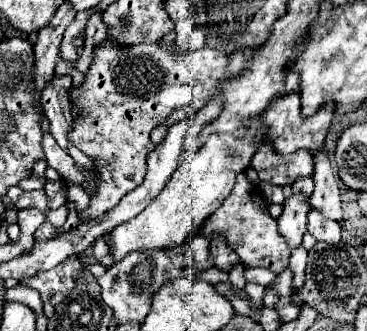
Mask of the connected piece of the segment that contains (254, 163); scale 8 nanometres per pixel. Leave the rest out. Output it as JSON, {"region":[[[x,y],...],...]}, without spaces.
{"region":[[[261,145],[251,159],[251,167],[257,171],[261,181],[273,185],[291,185],[297,177],[313,173],[313,155],[307,149],[299,149],[291,155],[273,153],[269,145]]]}

